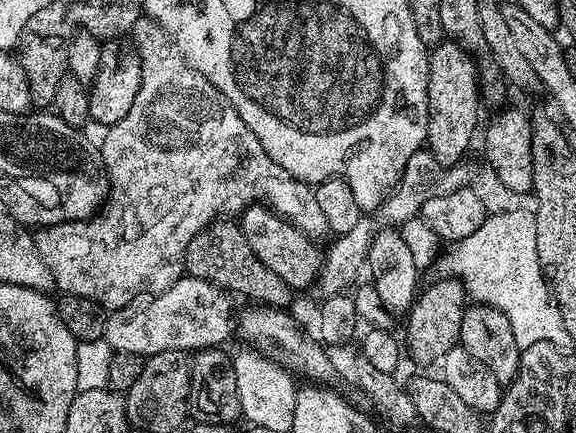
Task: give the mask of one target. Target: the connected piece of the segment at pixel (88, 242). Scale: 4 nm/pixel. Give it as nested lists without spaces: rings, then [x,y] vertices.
[[[140,16],[133,24],[129,38],[141,60],[141,88],[137,92],[137,100],[133,100],[133,108],[129,108],[125,120],[121,120],[116,126],[110,127],[104,133],[107,135],[103,138],[101,165],[109,179],[109,197],[105,203],[105,209],[82,222],[58,222],[55,226],[36,229],[33,234],[37,244],[37,252],[41,252],[41,260],[45,260],[45,268],[49,268],[49,272],[53,272],[56,287],[63,294],[85,296],[108,311],[120,310],[123,306],[142,299],[144,296],[160,294],[162,290],[171,287],[178,278],[184,277],[185,252],[189,248],[189,240],[193,240],[193,236],[197,236],[197,232],[201,232],[206,226],[210,226],[212,222],[222,219],[224,216],[238,216],[247,207],[256,204],[265,205],[276,214],[280,214],[282,218],[288,218],[298,230],[305,232],[305,236],[309,236],[312,240],[323,240],[323,237],[328,237],[331,234],[329,220],[325,220],[324,214],[321,213],[321,207],[317,204],[315,186],[285,172],[285,168],[281,168],[281,164],[277,164],[277,160],[273,160],[273,156],[269,156],[269,152],[265,152],[265,148],[261,148],[261,140],[257,140],[257,136],[253,136],[253,132],[249,132],[249,124],[245,124],[245,120],[241,120],[241,116],[235,111],[233,104],[229,104],[229,100],[220,90],[213,88],[213,84],[209,84],[209,80],[205,80],[205,76],[201,76],[201,72],[197,72],[187,63],[185,56],[181,56],[177,44],[165,32],[165,28],[157,25],[152,18]]]

